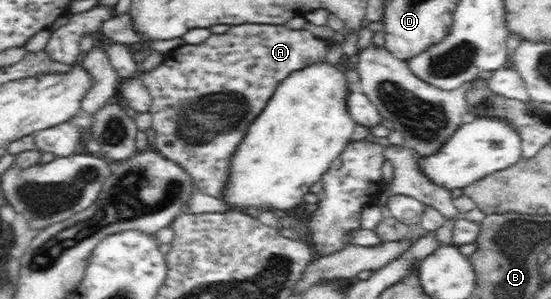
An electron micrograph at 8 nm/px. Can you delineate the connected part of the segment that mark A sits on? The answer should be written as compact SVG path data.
M242 24L239 26L230 26L223 34L212 33L212 35L201 44L186 43L184 46L170 51L165 55L163 62L157 68L154 68L151 72L141 71L138 74L152 96L153 102L148 112L152 119L151 129L154 129L154 147L156 147L158 152L166 156L166 159L180 163L193 177L193 182L196 187L203 189L206 194L212 197L220 197L220 191L222 191L224 181L226 181L226 175L228 175L228 159L230 159L230 155L236 151L238 143L242 143L242 138L246 135L247 127L250 127L250 123L254 123L254 119L261 114L261 111L266 107L269 99L277 90L278 84L283 79L286 79L290 74L302 71L302 69L308 69L308 67L324 66L326 64L326 49L328 49L328 42L326 40L315 36L304 28L301 30L293 30L287 28L285 25Z

